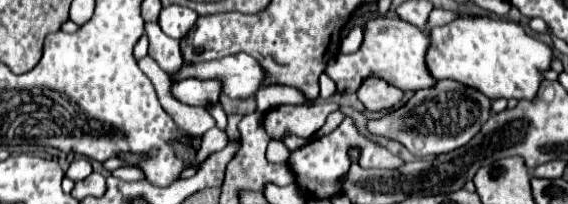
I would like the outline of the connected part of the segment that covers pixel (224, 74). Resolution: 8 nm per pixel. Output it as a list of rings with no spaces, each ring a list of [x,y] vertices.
[[[247,53],[227,55],[215,61],[203,61],[195,65],[183,65],[177,79],[185,77],[217,77],[223,81],[223,93],[233,99],[253,97],[265,79],[265,69]]]

